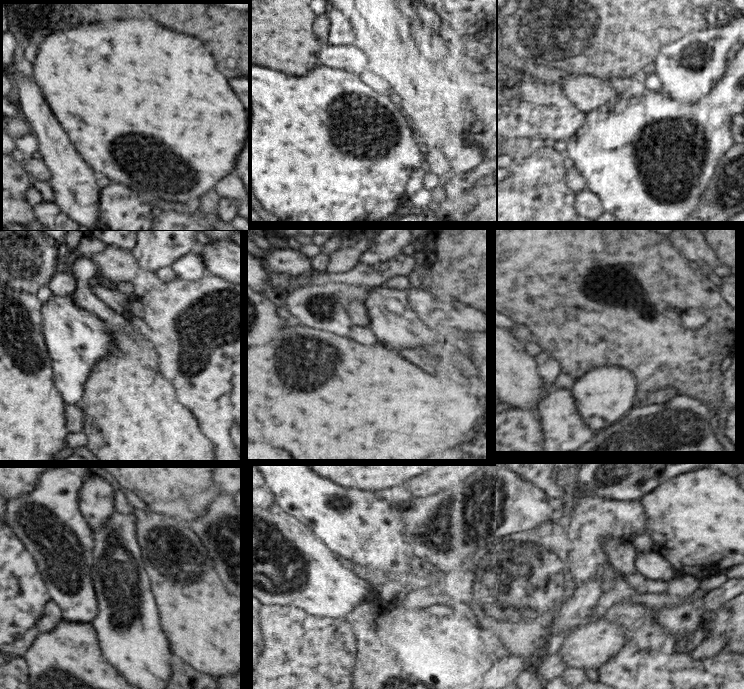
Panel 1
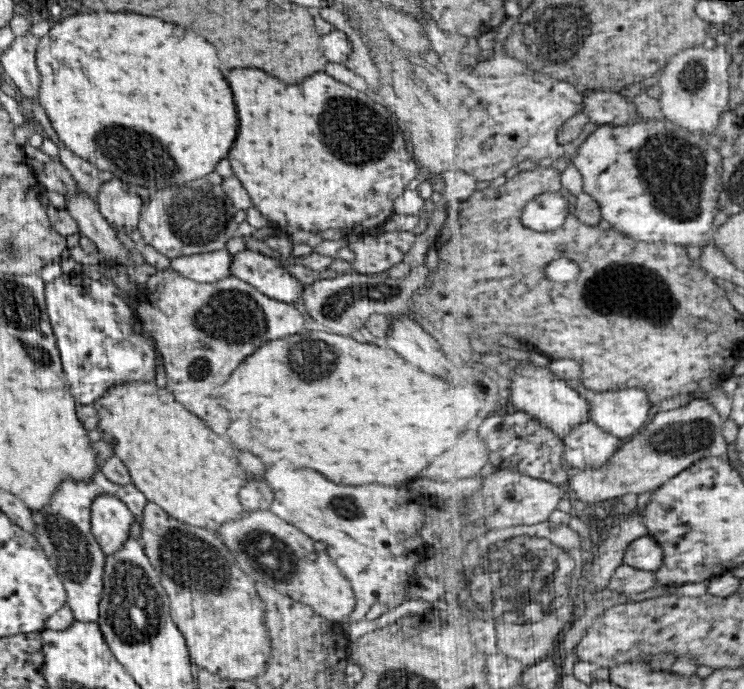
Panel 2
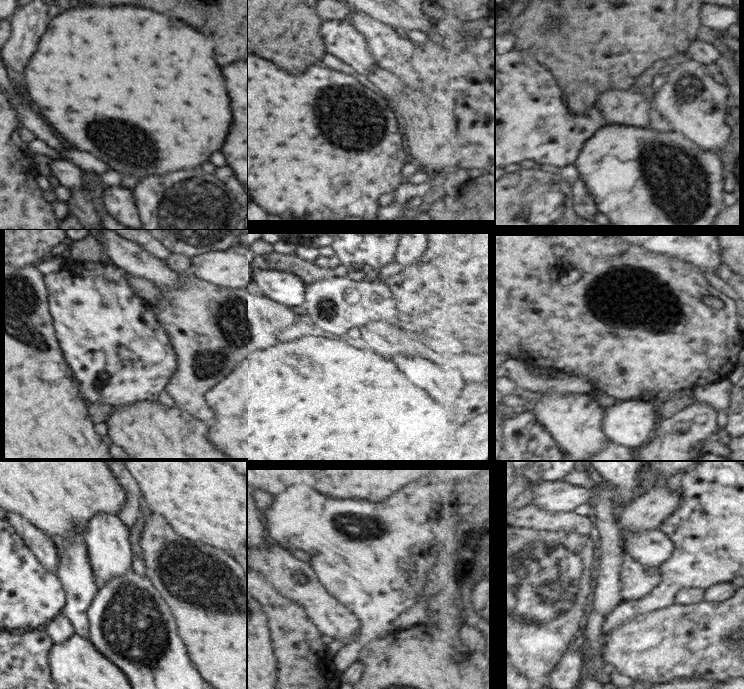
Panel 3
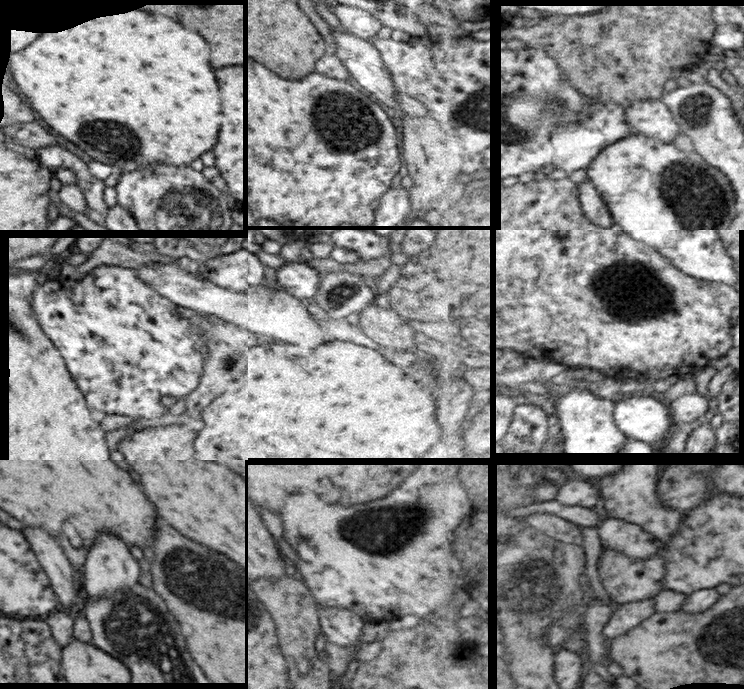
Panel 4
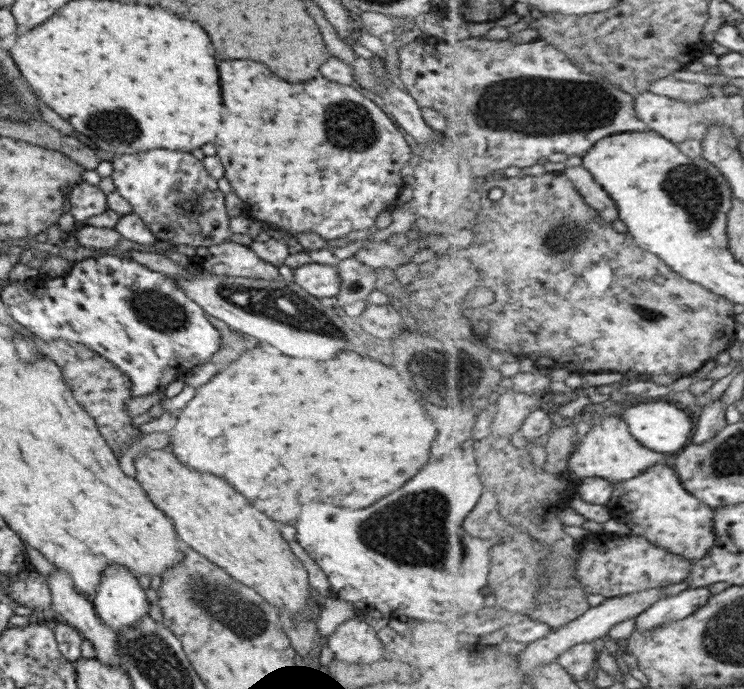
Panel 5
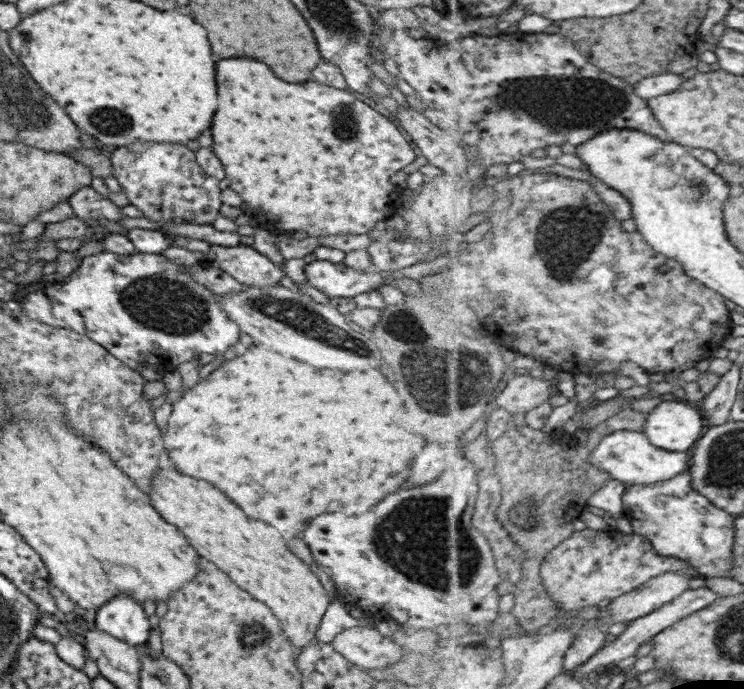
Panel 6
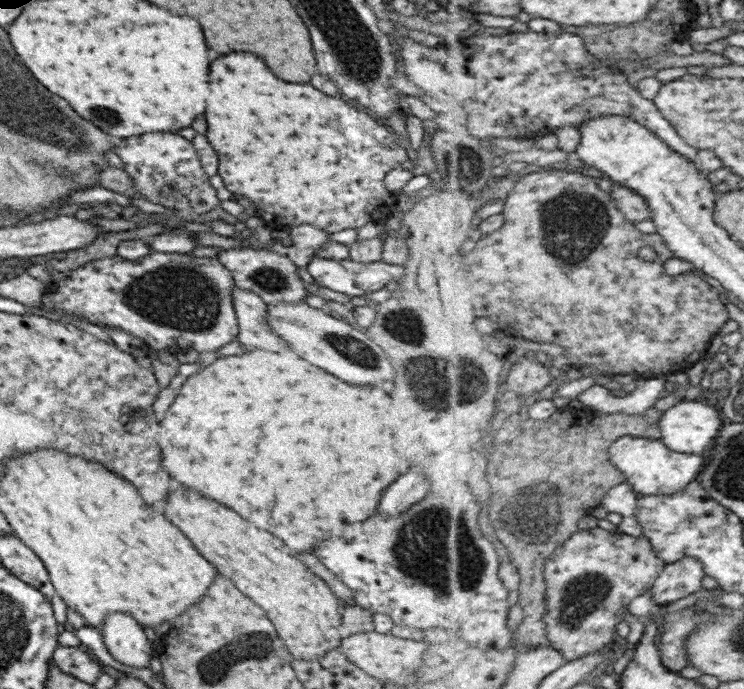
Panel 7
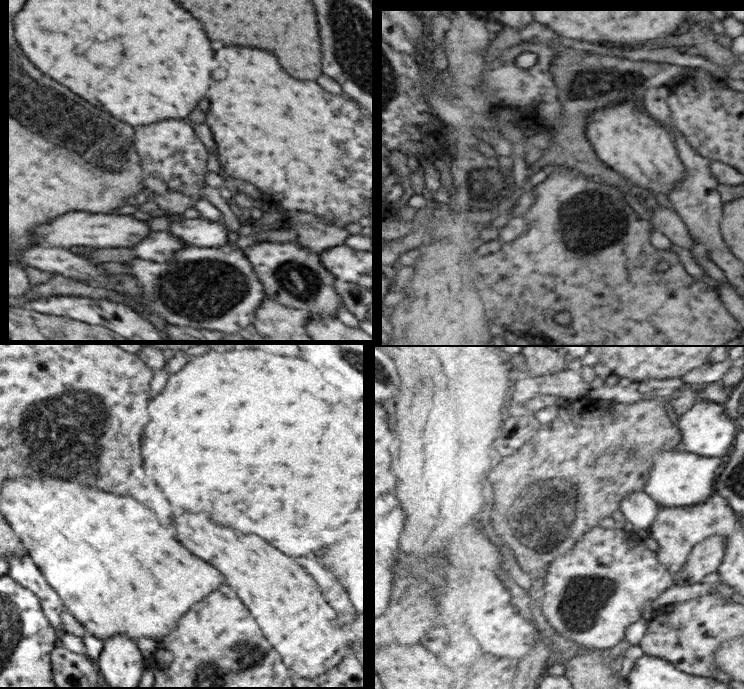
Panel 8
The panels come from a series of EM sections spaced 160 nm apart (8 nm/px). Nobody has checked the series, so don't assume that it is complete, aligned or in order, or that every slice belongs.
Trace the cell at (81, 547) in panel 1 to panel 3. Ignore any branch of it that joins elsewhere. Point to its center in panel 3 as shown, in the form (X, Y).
(73, 570)

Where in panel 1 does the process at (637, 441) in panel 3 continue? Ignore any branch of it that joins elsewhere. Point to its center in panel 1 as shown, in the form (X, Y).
(605, 395)

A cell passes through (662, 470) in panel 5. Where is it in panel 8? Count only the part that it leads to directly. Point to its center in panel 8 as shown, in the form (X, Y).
(678, 531)

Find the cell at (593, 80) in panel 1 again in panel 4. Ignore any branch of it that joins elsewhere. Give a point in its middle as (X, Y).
(653, 118)

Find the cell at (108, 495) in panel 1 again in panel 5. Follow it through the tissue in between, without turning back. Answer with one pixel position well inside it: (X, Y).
(119, 601)

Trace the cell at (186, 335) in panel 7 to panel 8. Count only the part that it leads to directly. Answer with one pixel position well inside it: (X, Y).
(215, 288)

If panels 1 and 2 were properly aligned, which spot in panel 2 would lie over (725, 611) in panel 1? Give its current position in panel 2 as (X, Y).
(725, 607)

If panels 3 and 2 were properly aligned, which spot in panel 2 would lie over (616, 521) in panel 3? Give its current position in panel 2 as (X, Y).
(606, 519)

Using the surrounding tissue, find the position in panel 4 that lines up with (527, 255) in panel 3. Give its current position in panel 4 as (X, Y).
(523, 243)

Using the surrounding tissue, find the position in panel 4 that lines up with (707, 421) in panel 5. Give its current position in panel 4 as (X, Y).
(702, 414)

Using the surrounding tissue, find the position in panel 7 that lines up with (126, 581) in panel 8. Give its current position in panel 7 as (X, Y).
(135, 584)

